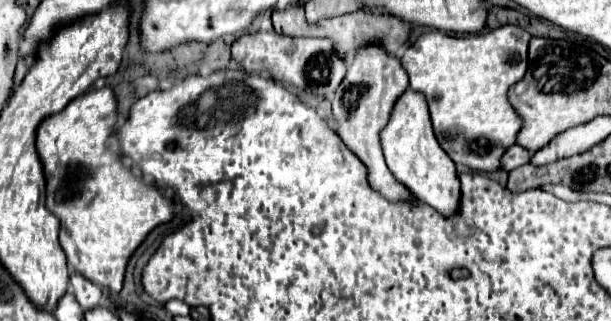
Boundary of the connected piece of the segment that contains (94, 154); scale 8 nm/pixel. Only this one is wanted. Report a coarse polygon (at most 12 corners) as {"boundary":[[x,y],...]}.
{"boundary":[[115,92],[41,122],[67,262],[119,294],[175,206],[107,150]]}

